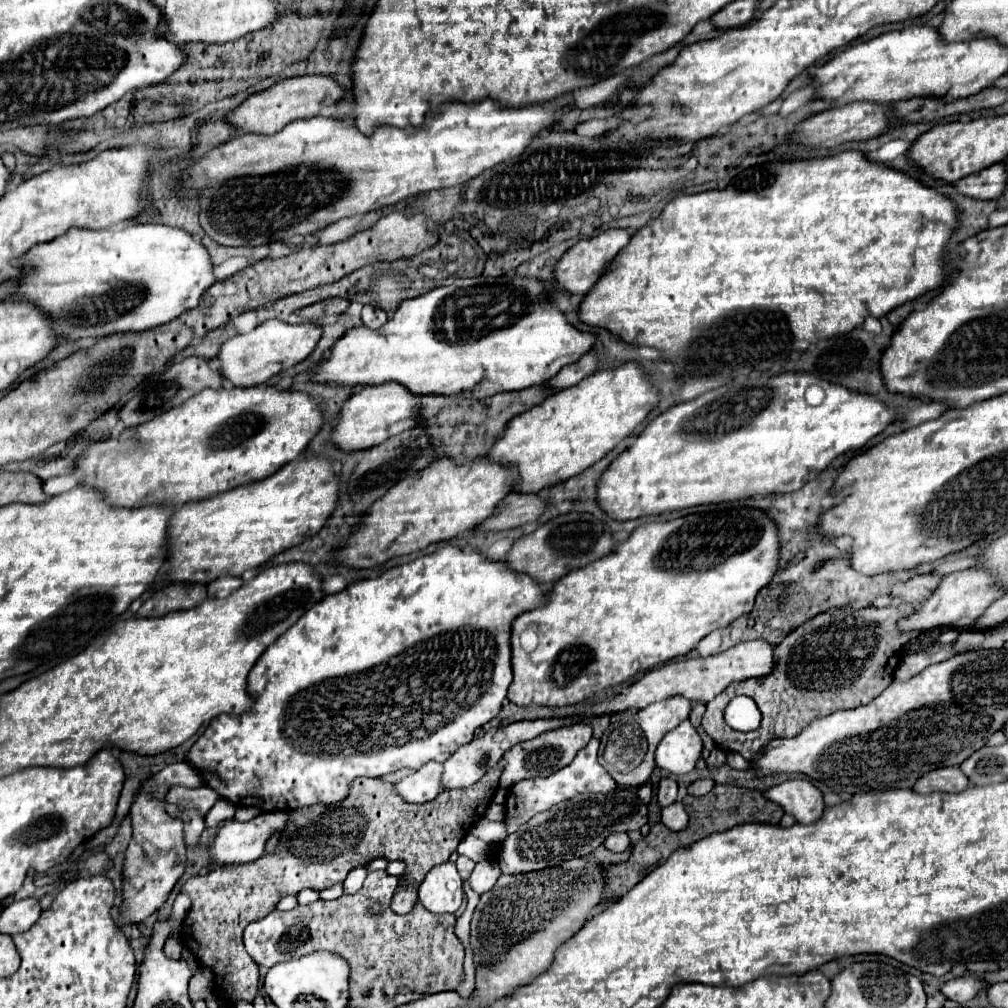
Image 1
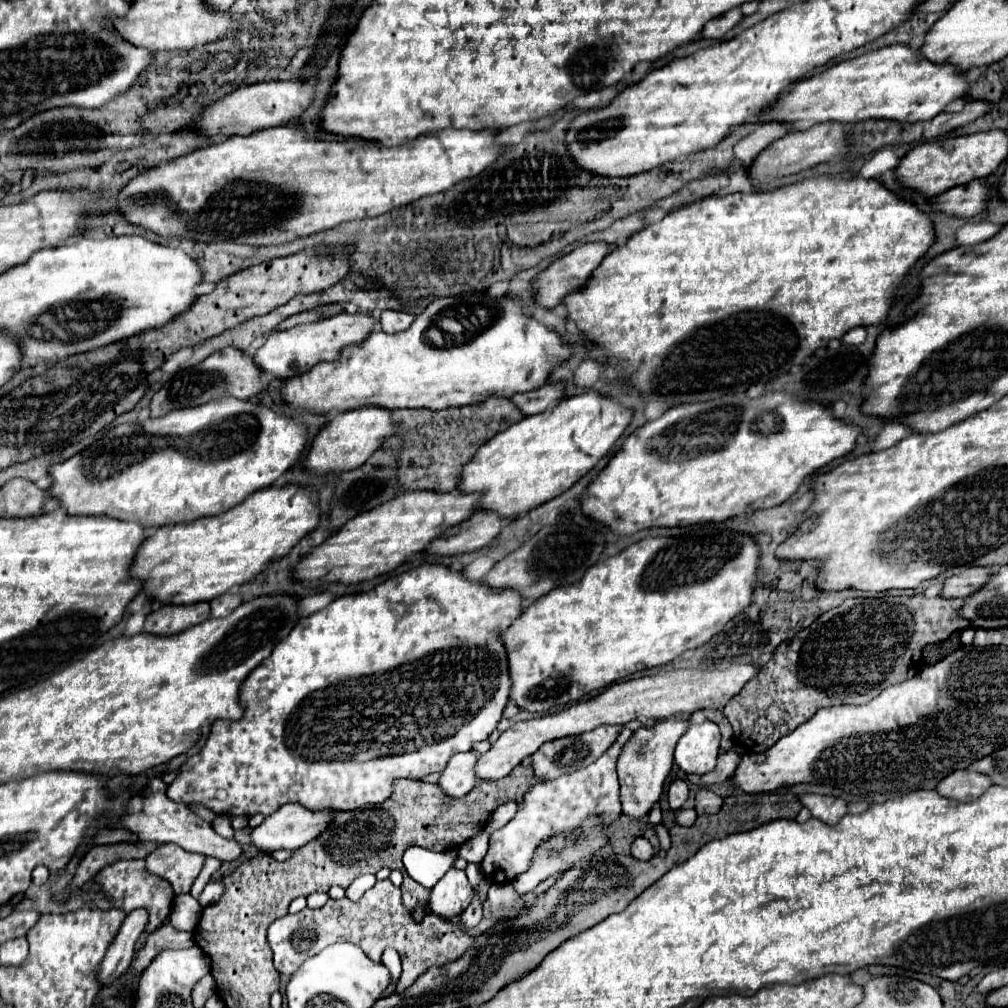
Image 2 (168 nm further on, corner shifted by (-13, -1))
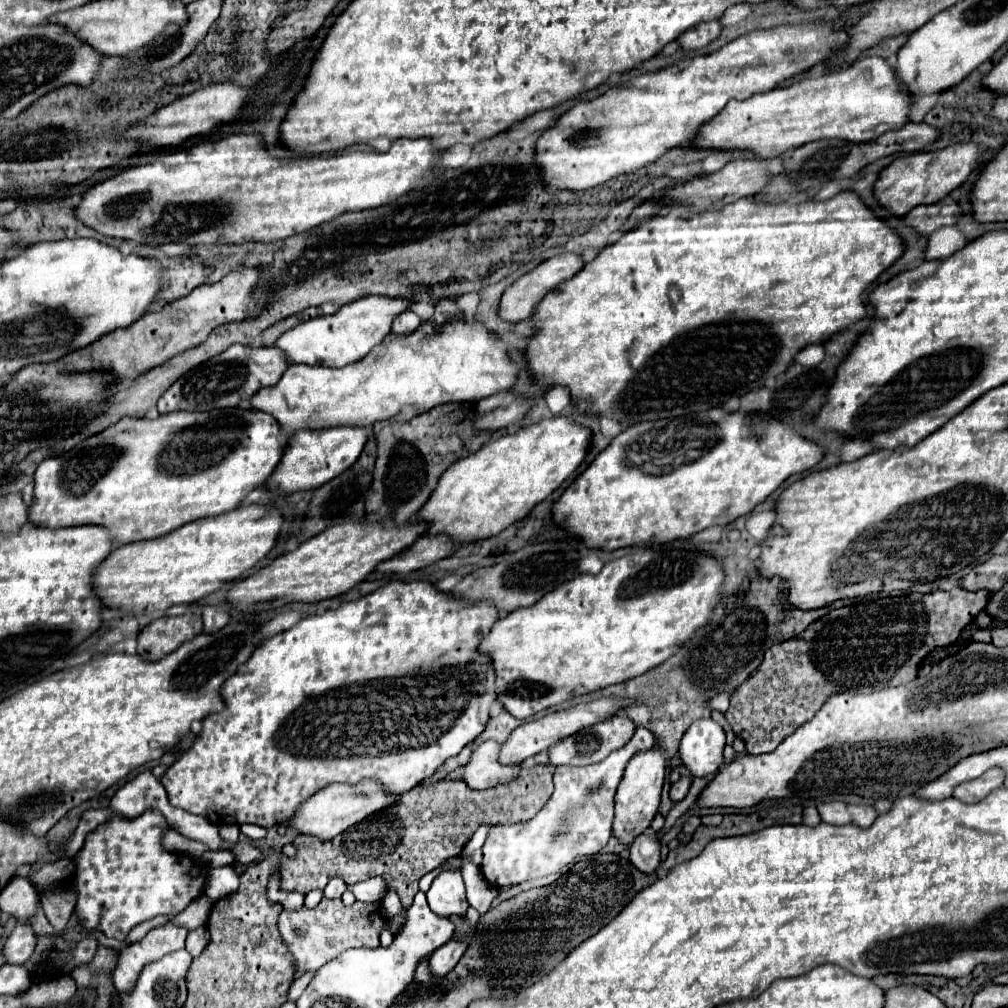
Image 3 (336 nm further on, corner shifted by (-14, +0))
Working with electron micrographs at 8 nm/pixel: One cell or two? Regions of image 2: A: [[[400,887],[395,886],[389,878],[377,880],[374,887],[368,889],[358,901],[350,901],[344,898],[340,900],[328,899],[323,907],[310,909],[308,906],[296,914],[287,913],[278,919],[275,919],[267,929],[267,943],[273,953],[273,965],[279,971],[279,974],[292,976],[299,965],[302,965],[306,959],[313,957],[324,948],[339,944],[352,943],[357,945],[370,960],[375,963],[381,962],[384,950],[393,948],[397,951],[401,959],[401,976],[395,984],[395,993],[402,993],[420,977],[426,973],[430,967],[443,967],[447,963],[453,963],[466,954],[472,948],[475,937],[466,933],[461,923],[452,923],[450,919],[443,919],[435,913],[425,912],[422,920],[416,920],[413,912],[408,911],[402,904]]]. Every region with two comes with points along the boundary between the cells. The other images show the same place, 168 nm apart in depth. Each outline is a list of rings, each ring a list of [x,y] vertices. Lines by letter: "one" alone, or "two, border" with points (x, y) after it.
A: one

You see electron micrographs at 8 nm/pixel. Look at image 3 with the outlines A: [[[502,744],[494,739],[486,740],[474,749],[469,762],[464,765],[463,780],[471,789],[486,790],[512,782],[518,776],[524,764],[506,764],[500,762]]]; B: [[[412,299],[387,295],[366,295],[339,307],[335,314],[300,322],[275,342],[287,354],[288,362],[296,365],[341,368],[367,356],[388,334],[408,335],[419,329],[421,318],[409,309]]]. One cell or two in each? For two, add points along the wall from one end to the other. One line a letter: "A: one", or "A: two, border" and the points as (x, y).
A: one
B: two, border (408, 309), (401, 312), (391, 322), (392, 332)

